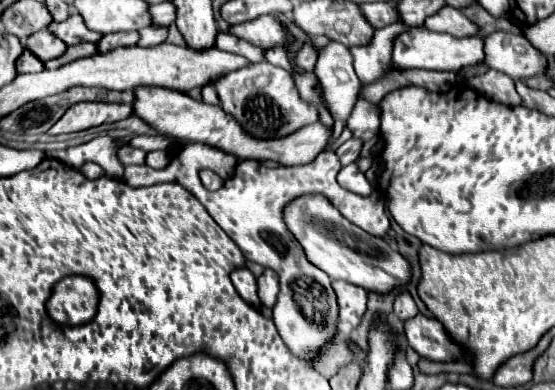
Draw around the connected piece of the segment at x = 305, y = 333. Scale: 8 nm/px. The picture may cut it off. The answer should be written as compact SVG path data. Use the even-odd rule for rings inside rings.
M325 150L311 164L291 166L291 168L279 166L271 169L261 166L256 160L241 160L235 168L235 174L229 180L225 180L223 188L211 192L207 200L207 202L219 202L221 210L233 210L233 212L247 210L245 214L229 212L229 214L211 214L211 216L227 232L227 236L241 248L247 260L271 268L279 274L281 292L273 308L273 318L275 318L273 322L283 342L291 348L291 352L307 362L319 354L319 348L327 344L335 332L337 300L329 276L307 260L301 244L291 236L289 228L285 226L283 208L291 200L303 194L323 194L349 222L353 222L361 230L375 236L385 236L389 230L385 198L379 196L379 192L371 192L369 196L359 196L341 188L337 182L339 170L341 164L333 150ZM261 170L263 170L263 180L261 180Z

